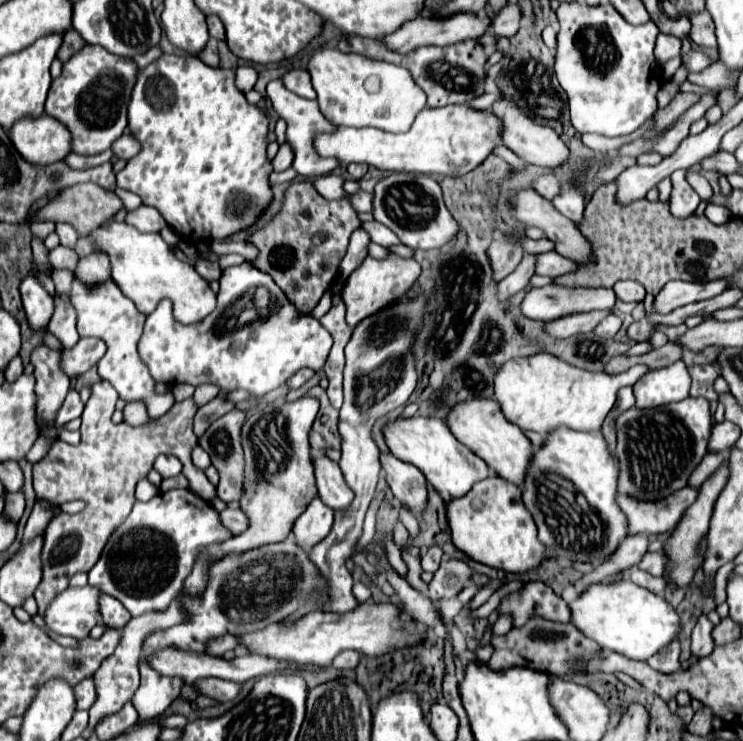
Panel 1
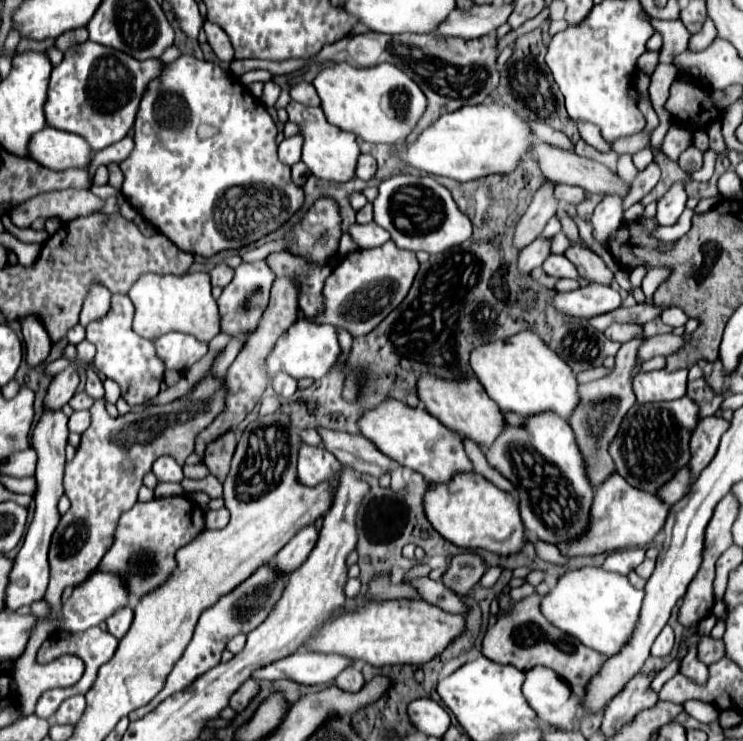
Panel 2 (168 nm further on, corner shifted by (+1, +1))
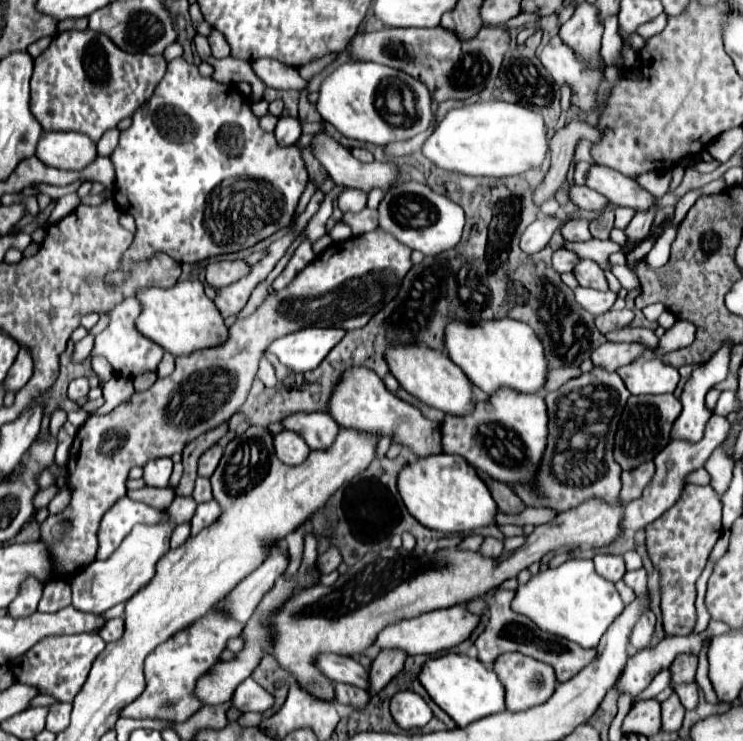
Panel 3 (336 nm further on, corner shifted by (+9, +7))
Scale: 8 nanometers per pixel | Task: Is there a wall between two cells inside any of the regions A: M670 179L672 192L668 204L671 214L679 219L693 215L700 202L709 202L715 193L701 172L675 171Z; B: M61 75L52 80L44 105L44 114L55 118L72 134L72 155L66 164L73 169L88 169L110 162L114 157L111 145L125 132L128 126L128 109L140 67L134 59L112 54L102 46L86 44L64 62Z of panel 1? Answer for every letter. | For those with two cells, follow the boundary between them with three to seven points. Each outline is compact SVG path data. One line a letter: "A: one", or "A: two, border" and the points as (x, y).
A: two, border (688, 172), (685, 178), (701, 200)
B: two, border (110, 149), (95, 154), (72, 153)

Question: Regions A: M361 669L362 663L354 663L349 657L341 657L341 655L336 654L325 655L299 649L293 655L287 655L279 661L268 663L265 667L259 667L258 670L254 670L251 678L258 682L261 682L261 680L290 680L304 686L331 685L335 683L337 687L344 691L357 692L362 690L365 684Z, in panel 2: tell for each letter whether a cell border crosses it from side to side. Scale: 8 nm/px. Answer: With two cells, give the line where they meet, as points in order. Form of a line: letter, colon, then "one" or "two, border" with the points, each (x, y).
A: two, border (354, 663), (349, 664), (334, 679), (334, 682)

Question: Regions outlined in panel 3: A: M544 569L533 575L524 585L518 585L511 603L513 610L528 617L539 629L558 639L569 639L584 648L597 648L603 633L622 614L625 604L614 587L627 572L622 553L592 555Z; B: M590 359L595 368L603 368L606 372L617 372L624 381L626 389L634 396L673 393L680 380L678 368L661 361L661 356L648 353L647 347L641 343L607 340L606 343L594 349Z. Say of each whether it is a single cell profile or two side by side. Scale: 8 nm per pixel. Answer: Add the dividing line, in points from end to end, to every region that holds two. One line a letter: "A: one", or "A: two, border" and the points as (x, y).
A: two, border (592, 557), (594, 569), (602, 577), (614, 583)
B: two, border (647, 353), (636, 356), (628, 364), (620, 366), (617, 371)

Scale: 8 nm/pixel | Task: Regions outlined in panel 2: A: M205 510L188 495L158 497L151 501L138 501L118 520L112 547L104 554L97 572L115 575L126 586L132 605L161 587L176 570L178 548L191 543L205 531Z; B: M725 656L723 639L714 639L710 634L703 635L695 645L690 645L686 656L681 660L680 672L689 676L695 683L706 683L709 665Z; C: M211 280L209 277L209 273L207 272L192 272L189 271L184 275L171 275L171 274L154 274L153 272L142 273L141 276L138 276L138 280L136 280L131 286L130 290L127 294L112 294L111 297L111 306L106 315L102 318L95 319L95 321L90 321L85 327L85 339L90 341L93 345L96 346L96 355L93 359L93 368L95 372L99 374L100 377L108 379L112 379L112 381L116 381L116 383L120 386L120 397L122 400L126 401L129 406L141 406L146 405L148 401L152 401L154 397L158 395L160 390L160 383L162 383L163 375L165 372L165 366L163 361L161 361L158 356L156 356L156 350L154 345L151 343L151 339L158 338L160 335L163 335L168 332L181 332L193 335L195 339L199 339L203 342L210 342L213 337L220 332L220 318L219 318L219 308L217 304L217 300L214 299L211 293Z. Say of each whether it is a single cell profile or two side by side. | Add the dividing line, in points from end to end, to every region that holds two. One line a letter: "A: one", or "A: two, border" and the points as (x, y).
A: one
B: two, border (699, 642), (697, 645), (697, 656), (708, 666)
C: two, border (127, 293), (134, 308), (132, 327), (143, 338), (150, 340)

